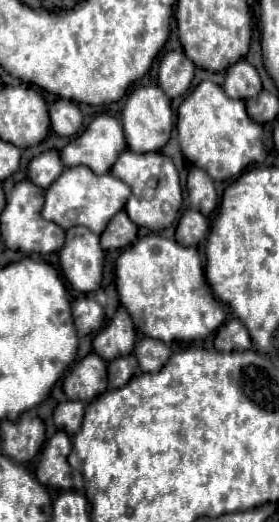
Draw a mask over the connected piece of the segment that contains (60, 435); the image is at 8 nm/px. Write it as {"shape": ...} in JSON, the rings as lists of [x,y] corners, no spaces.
{"shape":[[[58,430],[46,442],[36,468],[36,478],[44,486],[60,488],[60,490],[72,488],[72,468],[68,464],[70,450],[72,450],[72,442],[64,430]]]}

